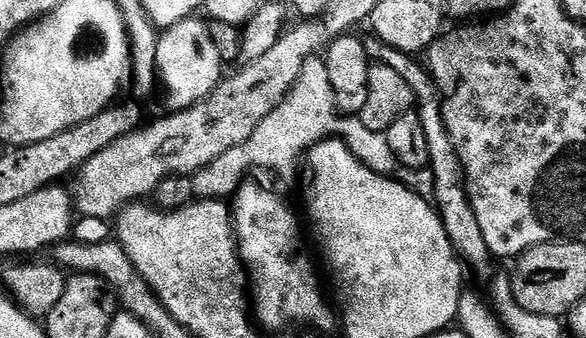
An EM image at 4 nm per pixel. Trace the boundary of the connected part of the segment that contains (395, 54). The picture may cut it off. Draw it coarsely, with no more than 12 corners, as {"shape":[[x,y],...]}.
{"shape":[[380,40],[369,61],[414,90],[430,150],[431,203],[457,257],[491,281],[494,257],[466,194],[440,91],[419,59]]}

